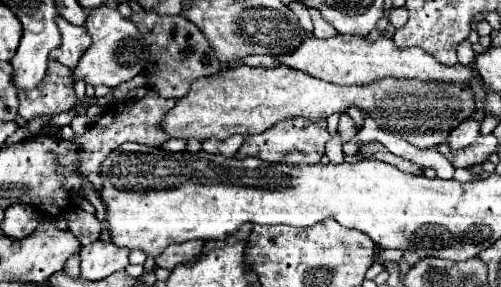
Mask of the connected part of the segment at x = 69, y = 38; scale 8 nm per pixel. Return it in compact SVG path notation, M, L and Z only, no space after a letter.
M58 18L58 28L62 32L62 46L52 50L50 58L72 68L74 64L78 64L82 54L90 48L92 38L86 32L86 28L76 28L74 24L66 22L64 18Z

